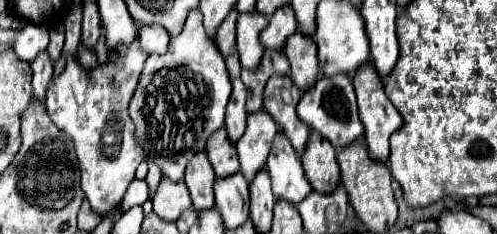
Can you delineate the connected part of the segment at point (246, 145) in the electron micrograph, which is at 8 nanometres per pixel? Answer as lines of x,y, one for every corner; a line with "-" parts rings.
264,110
248,116
246,132
240,138
240,144
236,146
240,166
242,166
240,170
244,172
244,178
248,184
256,178
258,172
266,168
268,152
276,134
278,134
278,128
274,120
268,114
264,114

